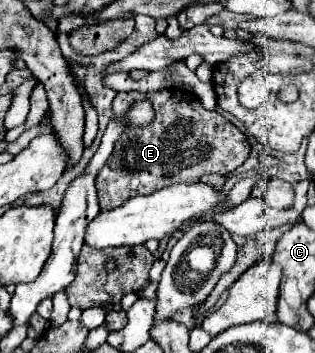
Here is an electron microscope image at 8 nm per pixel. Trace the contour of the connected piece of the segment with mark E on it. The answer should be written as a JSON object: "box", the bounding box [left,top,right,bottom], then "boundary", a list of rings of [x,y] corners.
{"box":[96,87,250,211],"boundary":[[[174,87],[156,93],[120,91],[112,101],[112,119],[126,115],[128,107],[140,99],[152,99],[156,119],[148,127],[124,131],[124,135],[116,141],[108,163],[100,169],[100,175],[96,175],[98,205],[104,211],[122,205],[130,197],[148,195],[174,183],[198,183],[206,173],[228,175],[248,157],[250,147],[244,133],[218,111],[206,111],[200,103],[196,103],[196,95],[184,89]]]}

